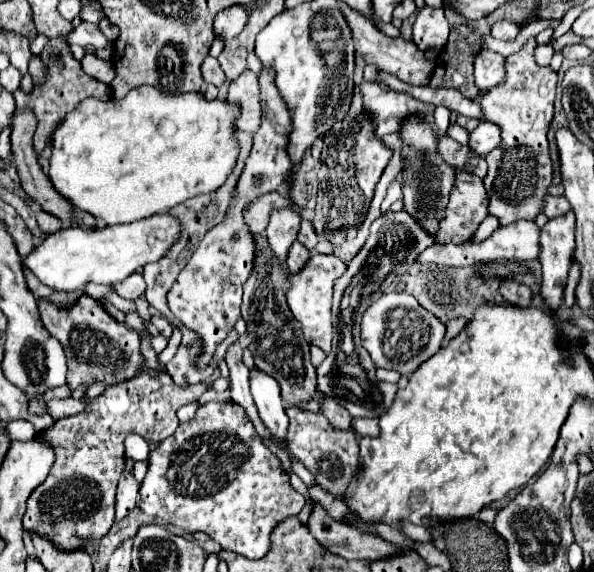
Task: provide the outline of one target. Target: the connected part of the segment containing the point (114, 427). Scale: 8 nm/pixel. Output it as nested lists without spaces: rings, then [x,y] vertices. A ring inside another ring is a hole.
[[[146,370],[132,380],[108,386],[90,404],[90,408],[86,412],[56,420],[50,428],[42,430],[38,436],[40,440],[52,440],[56,460],[52,464],[48,478],[28,498],[28,510],[24,514],[24,528],[32,534],[38,534],[40,538],[46,538],[48,542],[52,542],[54,548],[58,548],[62,552],[82,550],[88,542],[104,538],[106,532],[110,530],[110,526],[114,524],[114,496],[116,496],[116,486],[118,486],[118,480],[124,472],[124,462],[126,462],[124,438],[130,432],[134,432],[134,434],[140,434],[146,438],[147,442],[162,442],[168,436],[172,436],[172,432],[178,428],[176,410],[180,406],[198,400],[206,390],[224,392],[224,390],[228,390],[228,386],[230,386],[230,382],[224,376],[220,376],[212,384],[176,386],[166,372]]]

